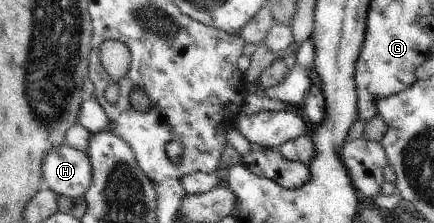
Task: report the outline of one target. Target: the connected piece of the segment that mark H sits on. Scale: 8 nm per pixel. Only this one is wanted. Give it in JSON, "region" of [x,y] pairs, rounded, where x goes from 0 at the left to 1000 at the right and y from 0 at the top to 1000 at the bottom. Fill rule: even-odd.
{"region":[[[150,637],[120,664],[97,726],[97,807],[134,879],[177,892],[207,843],[214,771],[200,677]]]}

